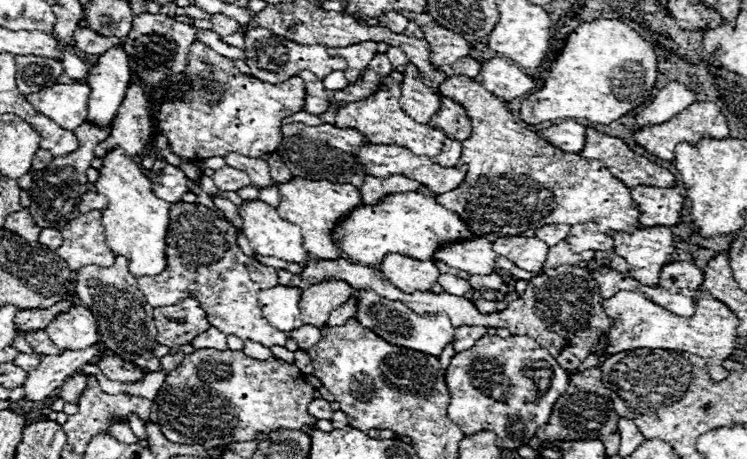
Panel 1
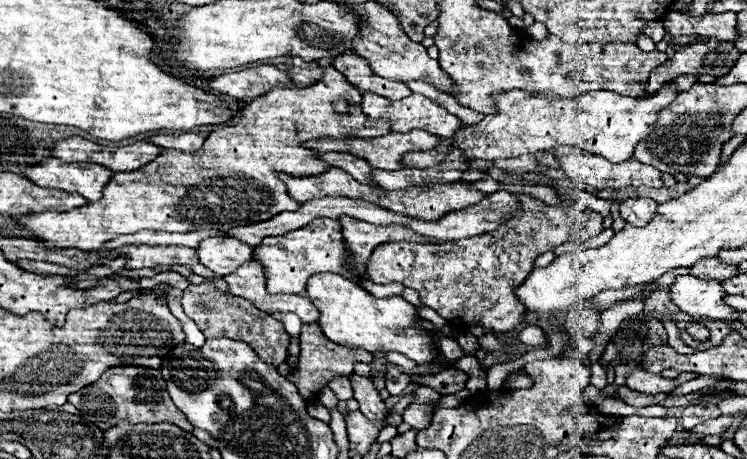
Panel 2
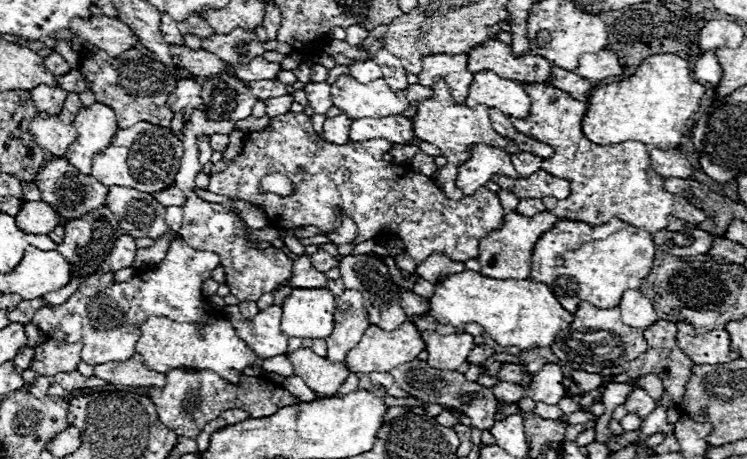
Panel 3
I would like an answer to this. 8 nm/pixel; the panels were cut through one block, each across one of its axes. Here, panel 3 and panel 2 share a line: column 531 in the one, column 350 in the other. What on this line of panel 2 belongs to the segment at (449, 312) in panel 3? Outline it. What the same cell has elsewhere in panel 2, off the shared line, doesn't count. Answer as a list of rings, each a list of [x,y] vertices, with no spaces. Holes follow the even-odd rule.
[[[328,272],[312,274],[306,284],[304,296],[320,310],[318,324],[324,336],[340,346],[364,348],[368,352],[384,348],[388,352],[402,353],[418,364],[431,363],[438,356],[434,334],[415,326],[420,320],[417,309],[408,304],[402,296],[374,298],[352,280]]]

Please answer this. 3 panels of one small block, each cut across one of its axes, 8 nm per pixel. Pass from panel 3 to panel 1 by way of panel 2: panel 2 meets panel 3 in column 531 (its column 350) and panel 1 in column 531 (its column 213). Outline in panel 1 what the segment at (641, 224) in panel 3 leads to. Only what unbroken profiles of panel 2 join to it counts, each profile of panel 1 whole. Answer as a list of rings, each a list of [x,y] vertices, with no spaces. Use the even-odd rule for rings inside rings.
[[[452,76],[438,90],[466,108],[472,134],[462,142],[460,156],[460,164],[468,164],[466,180],[454,192],[436,196],[436,200],[456,212],[474,234],[484,236],[494,232],[506,236],[546,224],[572,226],[586,220],[594,220],[602,232],[634,232],[638,228],[638,206],[632,202],[630,188],[616,180],[606,164],[550,146],[536,132],[514,122],[506,106],[472,78]]]

